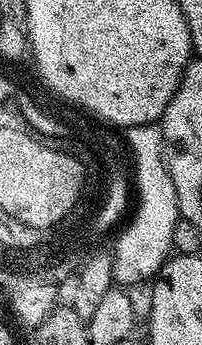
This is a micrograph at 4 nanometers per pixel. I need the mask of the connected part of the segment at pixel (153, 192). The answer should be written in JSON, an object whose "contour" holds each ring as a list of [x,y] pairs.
{"contour":[[[142,124],[126,129],[128,149],[135,156],[133,182],[139,204],[135,216],[114,241],[112,279],[122,287],[150,281],[171,252],[173,226],[179,219],[175,187],[165,159],[165,141],[162,129],[156,124]]]}

